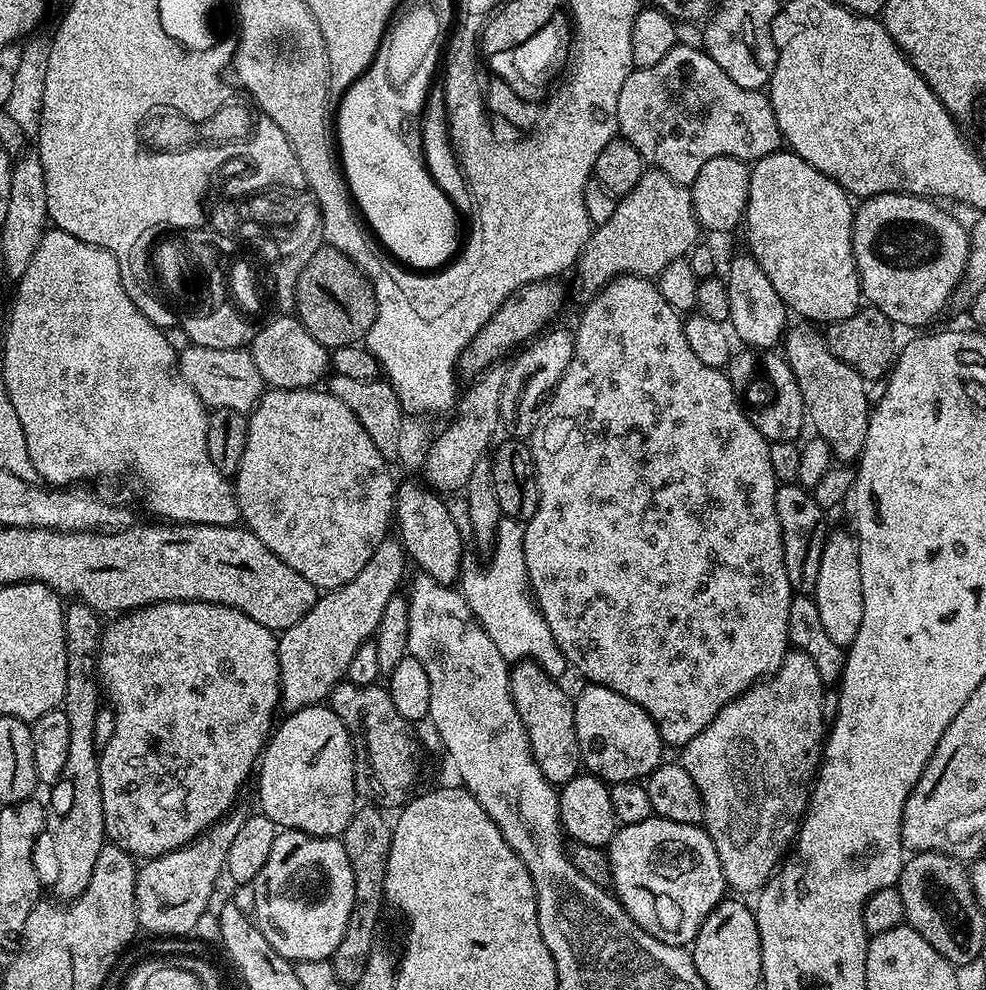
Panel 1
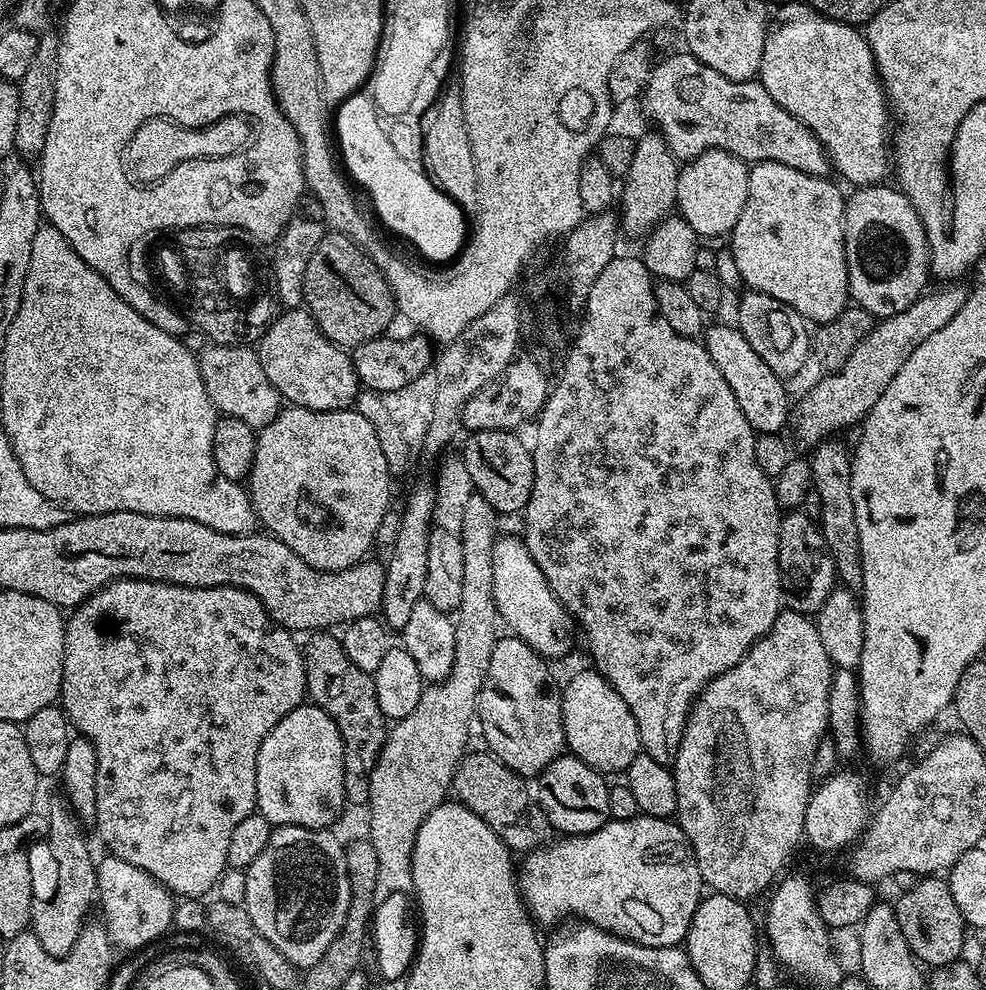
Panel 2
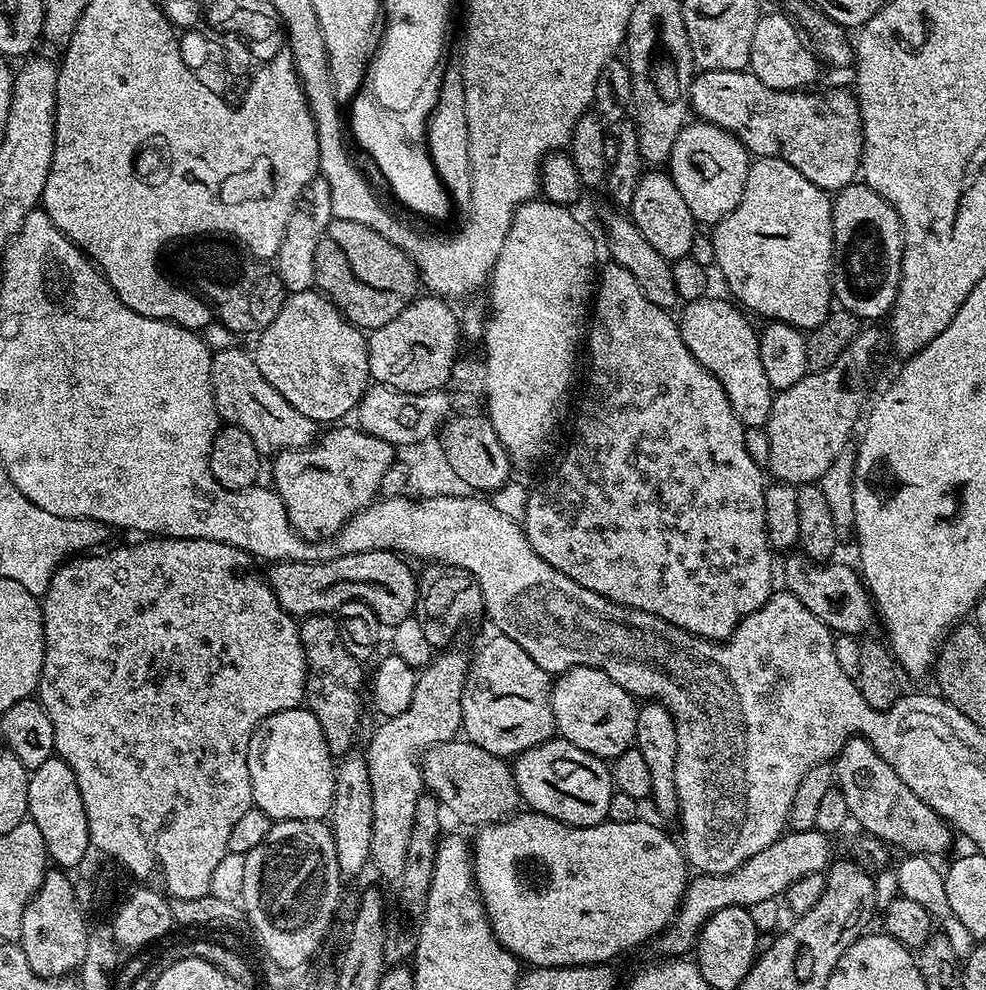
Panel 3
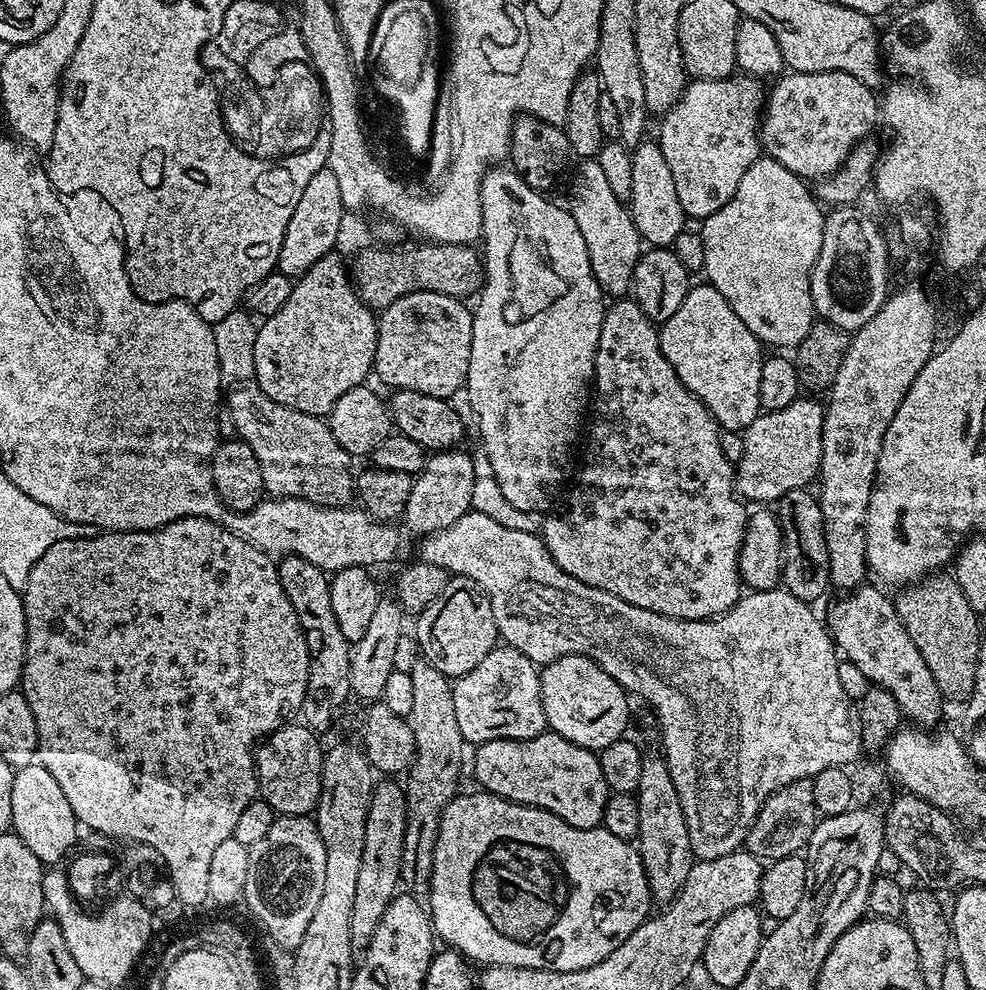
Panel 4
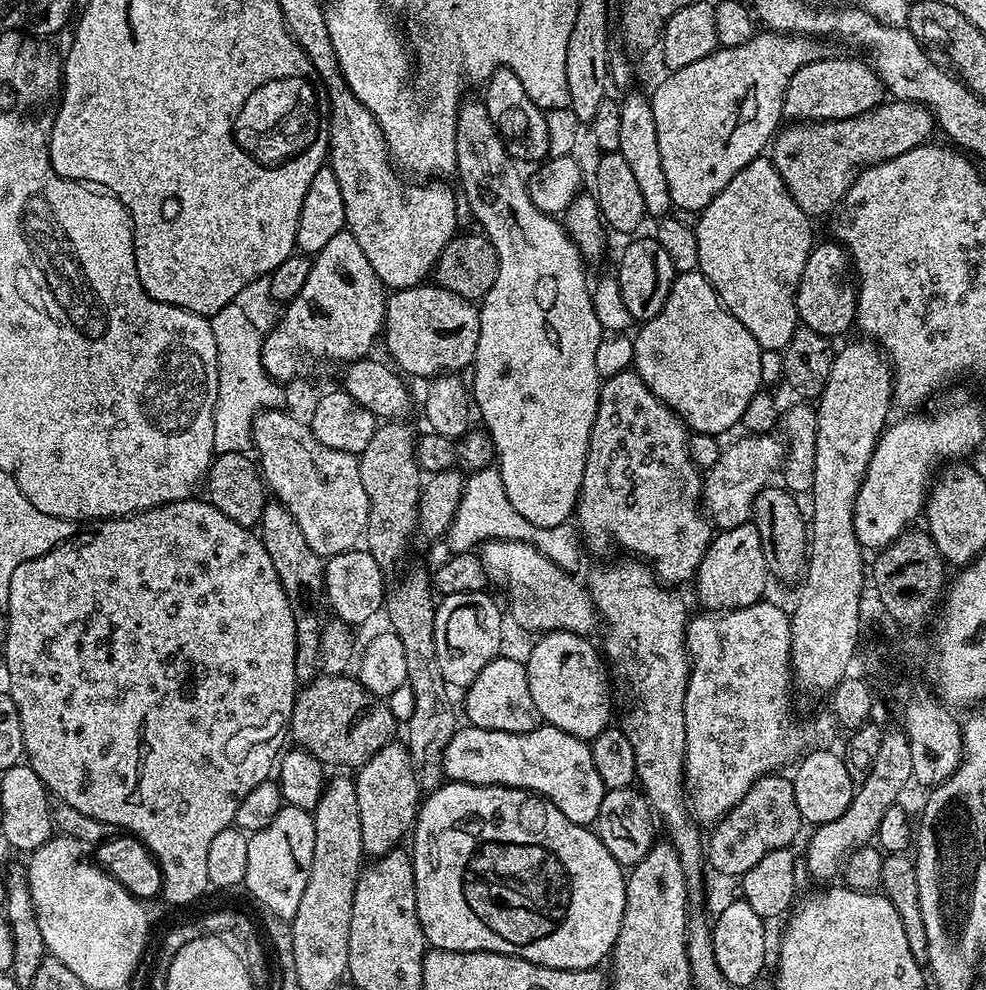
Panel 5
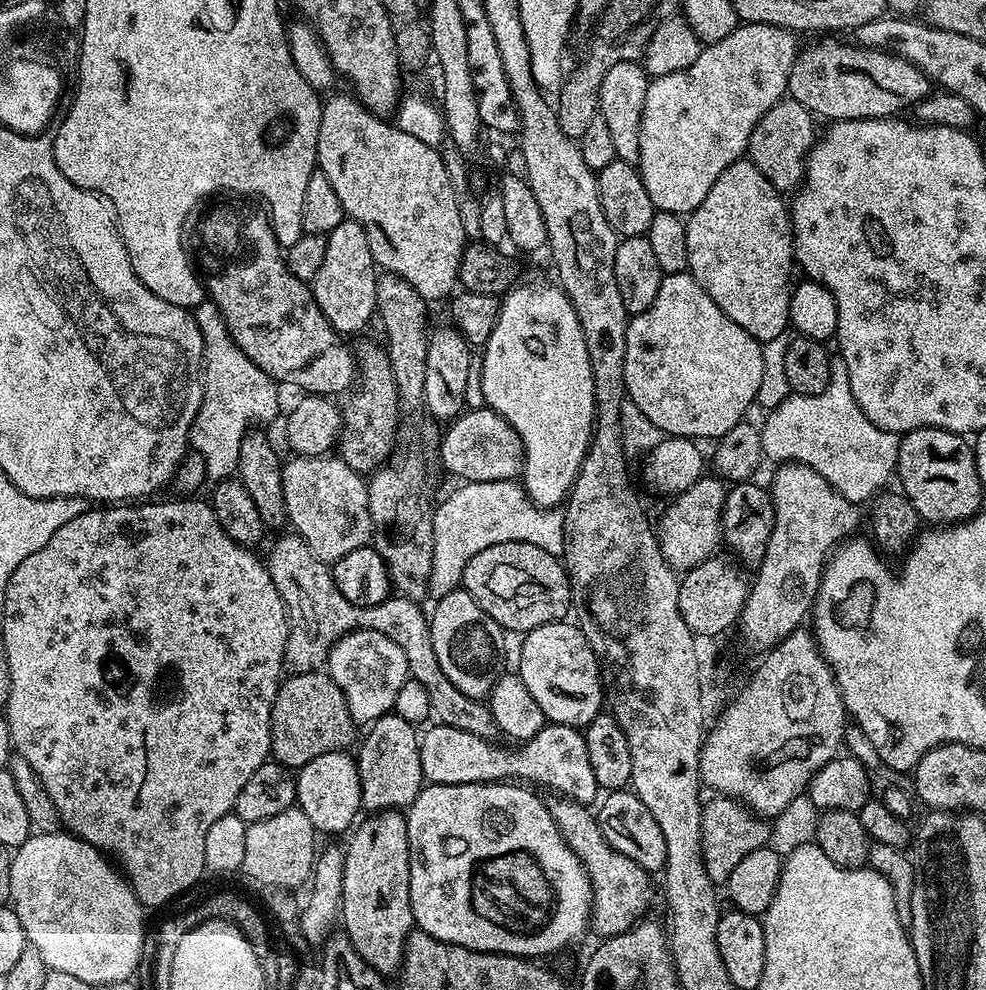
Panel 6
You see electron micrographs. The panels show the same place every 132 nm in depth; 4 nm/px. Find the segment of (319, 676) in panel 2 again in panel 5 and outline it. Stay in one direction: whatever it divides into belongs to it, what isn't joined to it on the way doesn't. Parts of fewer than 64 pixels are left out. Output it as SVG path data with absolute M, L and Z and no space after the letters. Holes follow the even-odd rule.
M279 502L265 503L258 525L258 535L262 546L266 546L266 554L270 554L270 562L274 562L274 570L278 570L278 582L282 582L282 590L286 590L286 598L294 614L296 631L294 670L297 681L305 685L316 679L321 671L320 635L326 623L325 557L310 550L306 537L302 535L302 529L299 528L298 522L294 522L294 514L290 514L290 510L286 510Z

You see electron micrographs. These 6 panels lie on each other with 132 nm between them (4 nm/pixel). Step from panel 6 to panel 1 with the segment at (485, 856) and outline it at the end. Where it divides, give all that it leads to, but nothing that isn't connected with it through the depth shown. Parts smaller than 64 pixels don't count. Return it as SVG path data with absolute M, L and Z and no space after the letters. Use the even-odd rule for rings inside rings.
M653 815L646 822L634 822L617 827L612 840L607 844L606 851L609 866L612 868L611 891L617 900L658 942L663 944L691 945L696 939L702 922L725 899L726 885L722 874L722 862L718 862L718 850L714 850L714 842L709 838L703 827L682 822L670 822Z

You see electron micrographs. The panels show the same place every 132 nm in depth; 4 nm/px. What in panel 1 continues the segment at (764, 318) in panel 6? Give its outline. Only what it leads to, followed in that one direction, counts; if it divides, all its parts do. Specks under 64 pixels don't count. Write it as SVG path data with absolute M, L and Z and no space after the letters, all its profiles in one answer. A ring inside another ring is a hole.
M791 150L755 161L748 177L747 251L770 278L770 286L805 321L850 318L862 307L862 293L852 249L854 204L849 193Z

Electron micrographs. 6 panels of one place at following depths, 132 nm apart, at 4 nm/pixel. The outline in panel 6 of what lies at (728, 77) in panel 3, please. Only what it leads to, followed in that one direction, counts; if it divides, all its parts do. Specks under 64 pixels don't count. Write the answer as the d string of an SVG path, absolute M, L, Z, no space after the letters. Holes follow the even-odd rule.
M820 38L817 44L812 44L808 49L801 51L796 57L794 66L790 70L790 78L788 79L787 95L791 99L802 102L802 106L807 108L809 112L815 114L817 117L825 116L825 121L835 122L838 120L882 120L885 118L895 117L903 108L911 109L918 101L923 100L925 96L930 92L930 81L928 75L922 70L918 70L914 67L909 60L903 60L901 56L894 56L891 52L879 52L876 48L861 48L859 44L855 42L849 42L849 44L843 44L843 39L840 38Z

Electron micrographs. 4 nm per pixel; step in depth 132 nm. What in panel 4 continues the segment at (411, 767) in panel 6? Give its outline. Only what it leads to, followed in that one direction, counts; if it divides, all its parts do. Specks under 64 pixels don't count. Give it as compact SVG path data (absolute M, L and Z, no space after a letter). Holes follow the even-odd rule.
M384 778L381 784L379 781L373 787L370 810L366 814L366 838L362 842L362 866L358 866L358 882L354 889L354 914L350 914L352 947L356 950L367 948L378 922L382 920L382 914L386 912L386 906L398 895L398 889L402 884L400 859L402 858L402 842L406 834L406 798L403 787L392 780L395 779Z

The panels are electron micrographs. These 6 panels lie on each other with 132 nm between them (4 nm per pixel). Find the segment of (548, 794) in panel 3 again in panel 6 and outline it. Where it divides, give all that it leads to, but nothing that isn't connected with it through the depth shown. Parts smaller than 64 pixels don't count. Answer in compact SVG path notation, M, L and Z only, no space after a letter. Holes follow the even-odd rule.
M439 722L433 723L428 730L420 736L422 774L428 784L490 784L509 779L508 752L499 748L499 743ZM548 722L542 730L538 730L538 734L534 734L534 738L523 741L517 748L520 749L516 752L516 772L521 776L521 781L532 786L542 784L546 788L553 788L556 791L553 793L577 800L580 804L593 803L598 789L594 766L590 766L590 754L586 754L586 742L581 729Z

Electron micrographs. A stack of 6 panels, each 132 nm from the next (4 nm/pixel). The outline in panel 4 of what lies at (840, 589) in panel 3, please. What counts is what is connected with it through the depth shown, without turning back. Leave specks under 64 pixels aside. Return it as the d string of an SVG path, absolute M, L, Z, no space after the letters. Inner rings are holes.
M865 582L841 596L844 597L826 615L826 627L843 659L858 666L869 685L889 691L897 700L905 721L925 730L935 729L939 725L936 723L940 720L942 703L938 682L934 682L934 674L930 674L910 634L906 634L906 626L902 626L902 618L898 618L893 597L875 588L871 582Z

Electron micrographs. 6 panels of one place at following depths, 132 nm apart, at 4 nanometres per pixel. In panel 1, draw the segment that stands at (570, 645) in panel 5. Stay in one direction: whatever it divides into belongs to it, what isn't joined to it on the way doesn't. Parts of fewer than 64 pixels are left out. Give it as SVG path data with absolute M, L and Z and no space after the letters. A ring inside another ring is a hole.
M592 682L584 687L588 688L582 689L580 697L577 695L574 700L574 730L578 734L578 750L583 767L609 785L627 780L643 781L662 763L666 751L664 739L658 734L650 714L646 714L642 706L630 702L630 698L610 690L604 684Z

